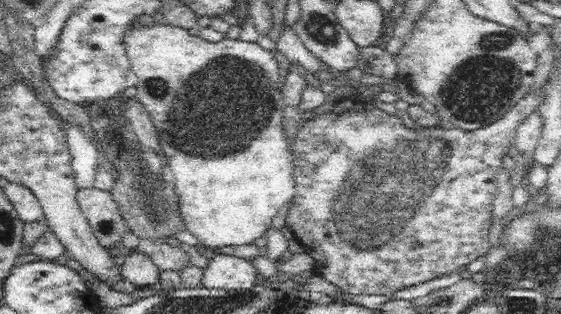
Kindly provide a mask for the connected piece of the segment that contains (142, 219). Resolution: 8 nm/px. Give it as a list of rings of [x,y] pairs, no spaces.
[[[116,97],[109,99],[97,99],[97,101],[85,101],[81,105],[87,110],[90,116],[90,126],[97,134],[97,145],[103,152],[102,159],[111,162],[119,172],[118,180],[113,183],[111,190],[114,200],[128,229],[131,229],[138,236],[139,244],[136,249],[148,255],[160,271],[181,271],[189,263],[185,261],[185,253],[181,248],[175,249],[173,245],[165,244],[159,240],[161,237],[173,237],[177,231],[185,229],[180,212],[178,195],[173,185],[163,180],[163,176],[157,175],[159,181],[151,179],[151,173],[145,169],[145,163],[141,163],[143,149],[134,129],[124,116],[124,105]]]

